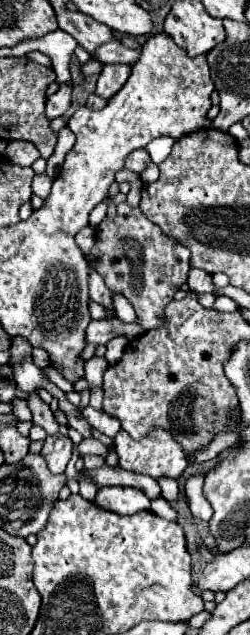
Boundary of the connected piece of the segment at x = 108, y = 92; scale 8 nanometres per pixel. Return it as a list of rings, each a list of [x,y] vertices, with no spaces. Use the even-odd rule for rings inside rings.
[[[115,63],[115,65],[103,65],[99,79],[97,79],[97,95],[103,99],[113,97],[129,79],[131,67],[125,63]]]

